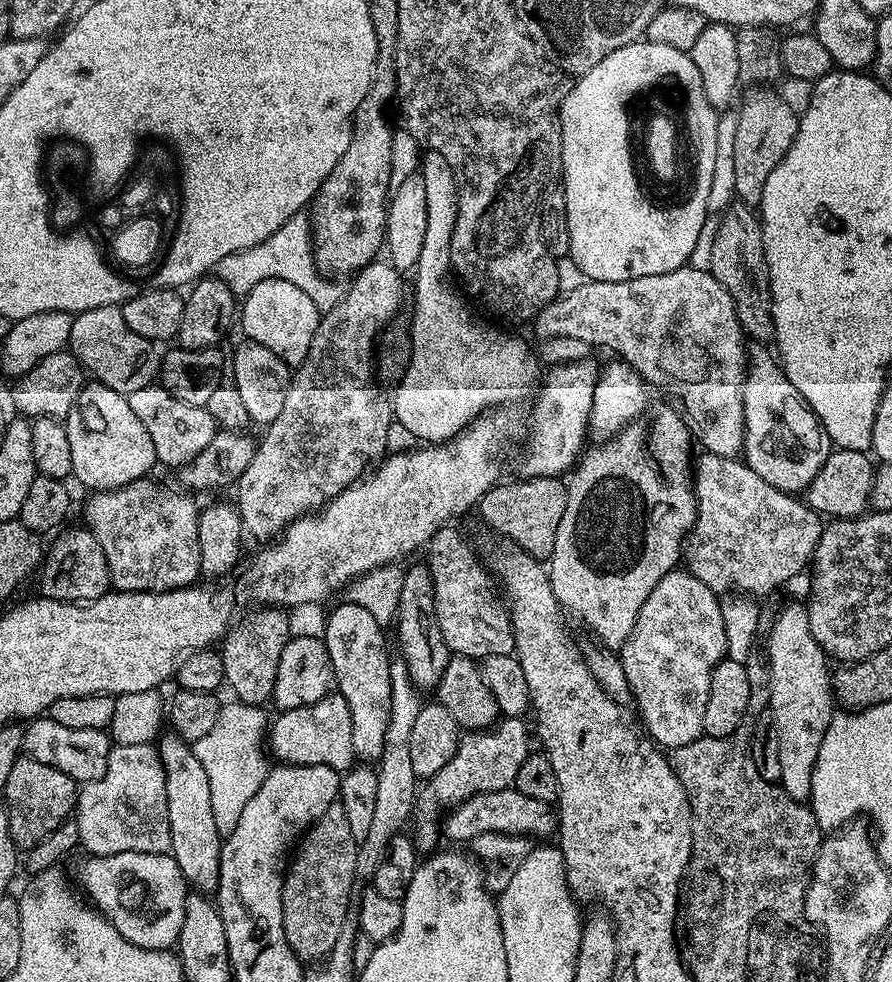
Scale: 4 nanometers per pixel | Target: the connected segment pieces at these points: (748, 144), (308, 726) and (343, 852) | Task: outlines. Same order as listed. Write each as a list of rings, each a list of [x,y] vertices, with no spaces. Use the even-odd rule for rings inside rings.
[[[756,90],[756,93],[741,108],[738,108],[734,145],[735,199],[739,203],[749,206],[759,205],[762,192],[766,190],[766,178],[770,178],[770,174],[774,174],[774,166],[778,166],[778,162],[782,162],[782,158],[790,150],[800,129],[800,116],[782,100],[779,91],[764,91],[768,90]]]
[[[339,694],[323,696],[318,702],[301,708],[286,708],[279,713],[280,717],[271,721],[266,737],[266,748],[273,761],[298,766],[330,766],[341,774],[357,763],[354,750],[354,737],[350,726],[350,706],[346,706],[346,698]]]
[[[337,802],[330,806],[330,810],[326,810],[326,814],[322,814],[322,818],[318,818],[309,826],[291,857],[282,890],[282,926],[290,950],[301,962],[323,960],[334,946],[334,942],[338,942],[338,934],[342,932],[345,921],[350,918],[348,903],[352,900],[352,887],[358,884],[356,874],[357,847],[358,841],[354,838],[354,834],[350,834],[346,810]]]

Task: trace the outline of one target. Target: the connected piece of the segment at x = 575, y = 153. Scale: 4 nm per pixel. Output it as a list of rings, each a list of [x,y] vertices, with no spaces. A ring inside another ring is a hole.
[[[637,42],[614,50],[614,54],[606,54],[598,66],[594,66],[573,84],[576,85],[567,89],[564,103],[558,109],[562,138],[560,168],[566,194],[566,218],[570,222],[570,257],[587,279],[602,282],[626,282],[630,278],[666,274],[670,270],[685,267],[691,258],[691,251],[695,249],[703,223],[710,215],[707,208],[710,192],[696,192],[696,188],[700,188],[700,164],[704,164],[704,148],[696,148],[696,124],[692,122],[716,122],[718,117],[717,109],[713,108],[702,90],[702,74],[698,74],[698,66],[694,66],[689,53],[674,50],[674,46]]]

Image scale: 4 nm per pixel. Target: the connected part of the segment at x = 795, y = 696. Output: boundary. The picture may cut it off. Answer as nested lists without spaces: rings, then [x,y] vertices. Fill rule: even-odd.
[[[803,603],[788,604],[777,614],[768,632],[766,655],[770,666],[768,706],[778,730],[778,762],[782,766],[778,783],[790,798],[804,802],[812,795],[814,762],[834,715],[834,693],[829,657],[810,634],[808,610]]]

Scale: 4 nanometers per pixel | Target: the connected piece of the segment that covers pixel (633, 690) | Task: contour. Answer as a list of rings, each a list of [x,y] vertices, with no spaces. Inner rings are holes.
[[[670,571],[664,575],[662,582],[658,582],[658,586],[654,586],[654,590],[650,590],[650,598],[642,602],[642,610],[638,610],[638,622],[634,622],[630,638],[619,649],[618,655],[624,667],[631,699],[636,699],[636,708],[644,719],[643,727],[647,735],[661,749],[686,746],[704,735],[710,678],[714,666],[718,666],[718,662],[726,656],[726,626],[722,622],[720,606],[717,593],[712,592],[704,582],[698,582],[691,572]]]

